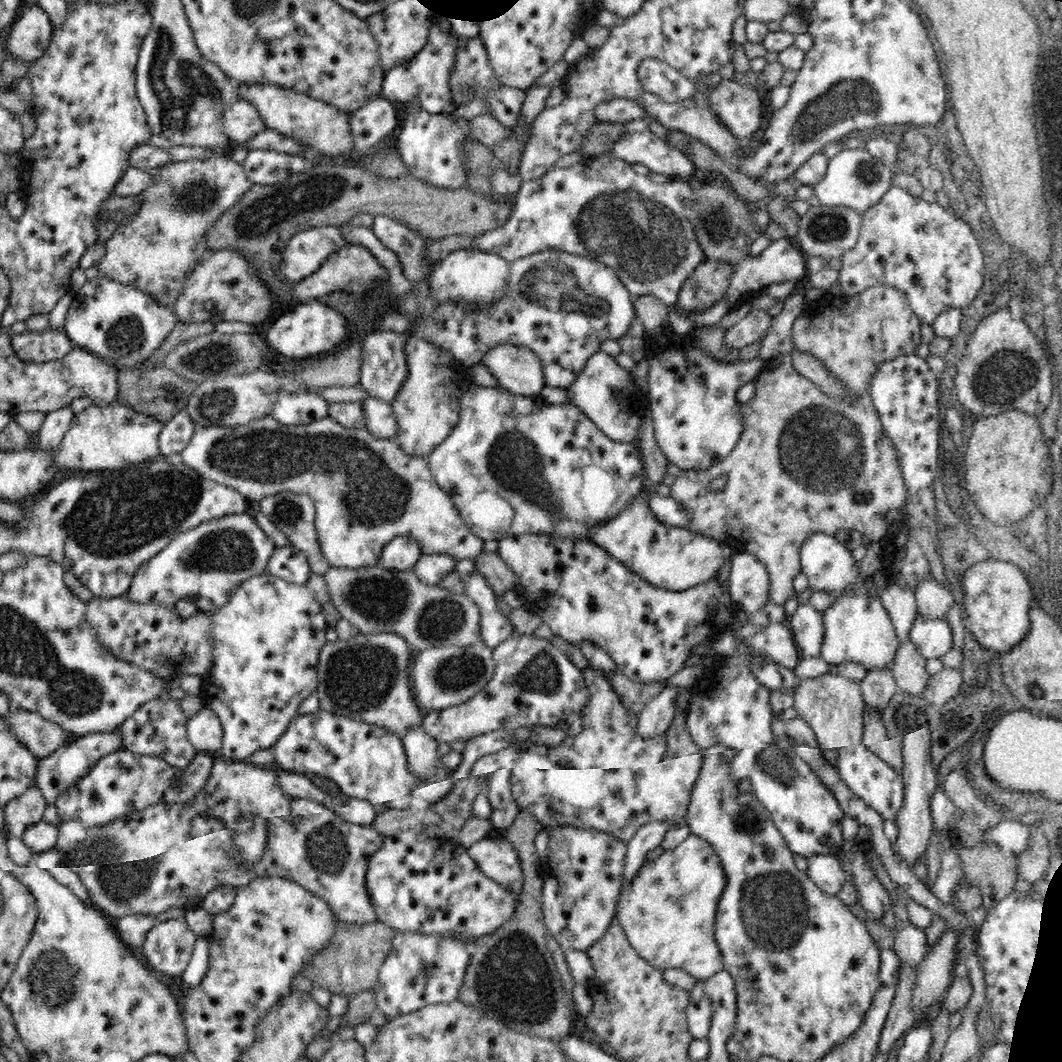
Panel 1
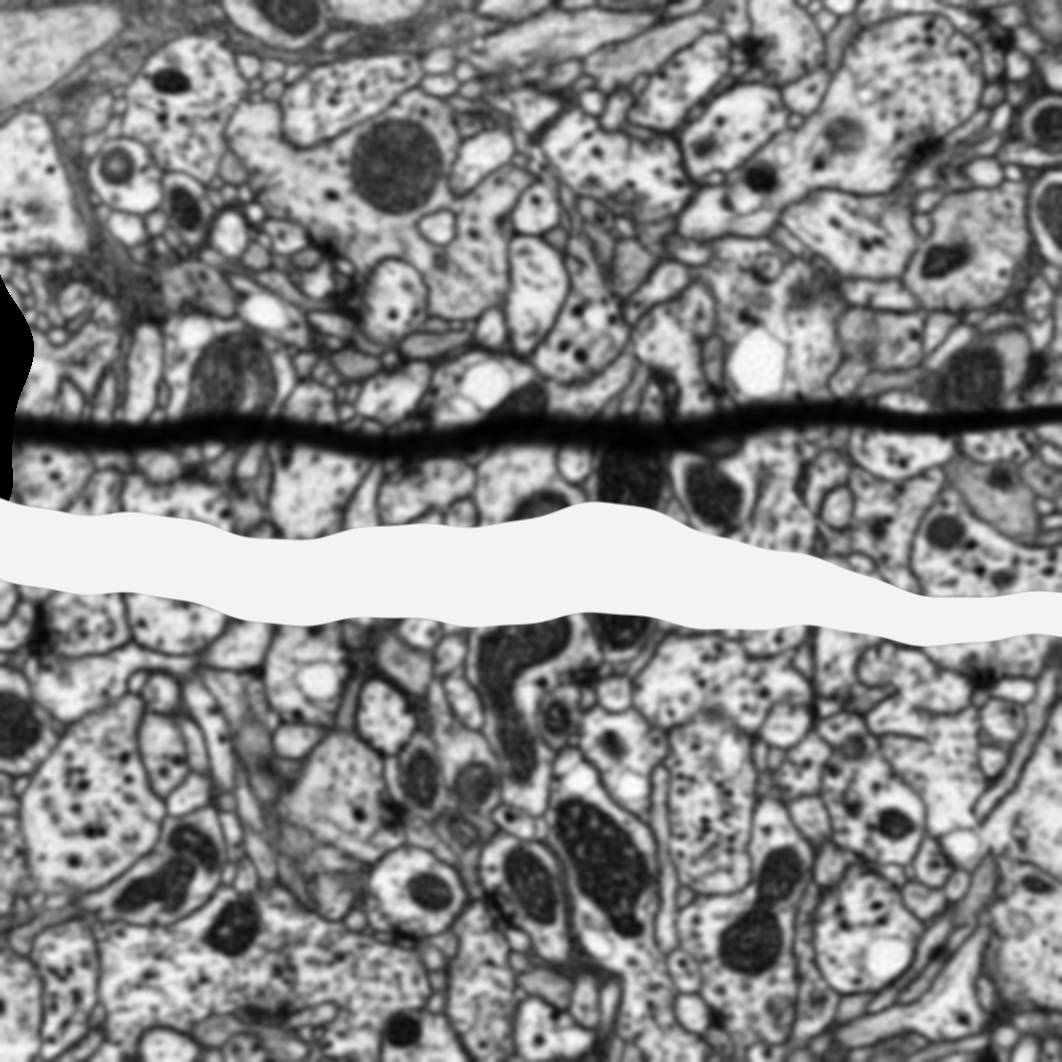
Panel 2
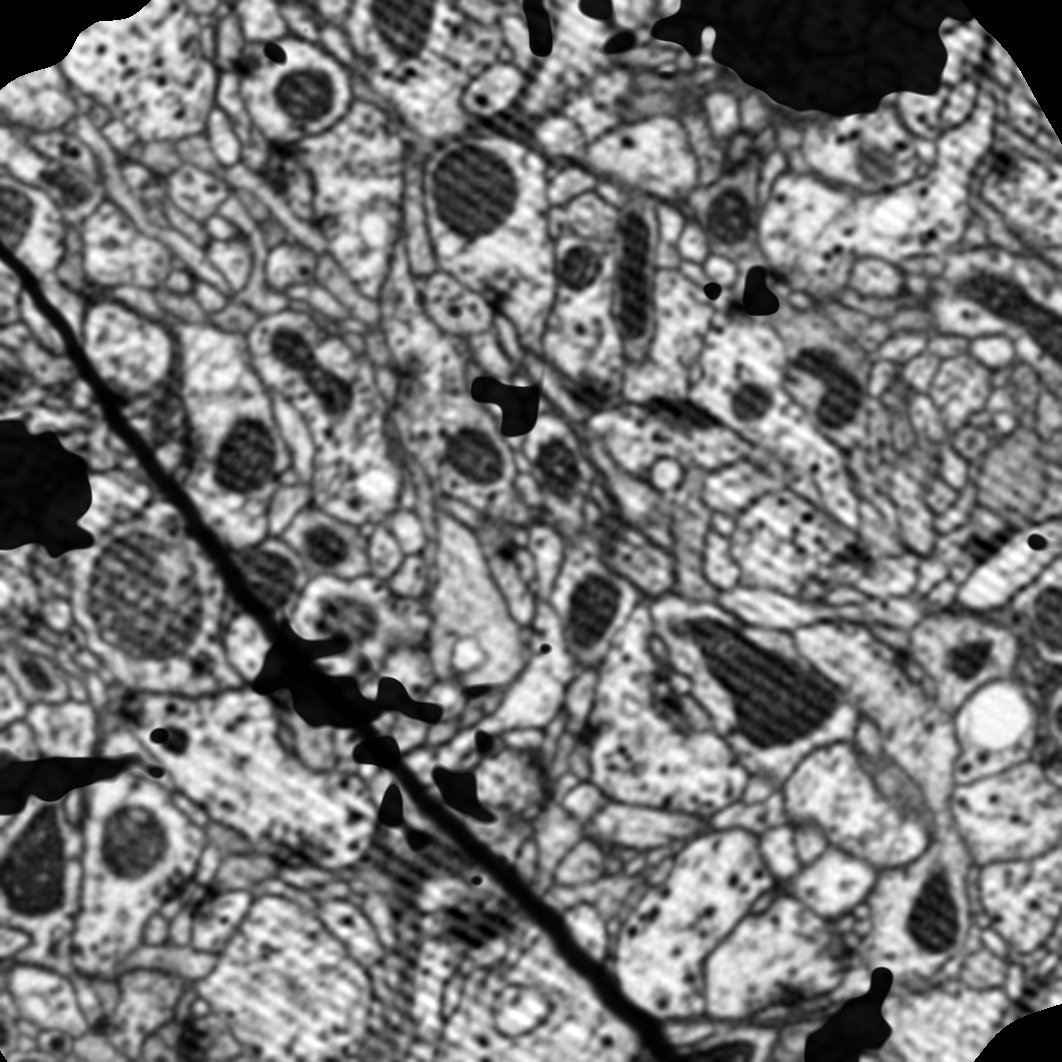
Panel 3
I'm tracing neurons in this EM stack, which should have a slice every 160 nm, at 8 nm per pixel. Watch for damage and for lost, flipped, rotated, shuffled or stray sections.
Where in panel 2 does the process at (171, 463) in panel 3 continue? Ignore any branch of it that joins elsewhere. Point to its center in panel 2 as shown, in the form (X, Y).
(412, 894)

